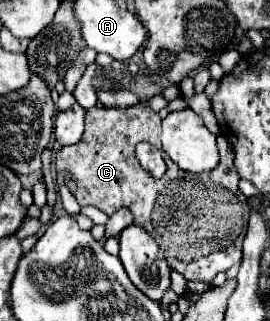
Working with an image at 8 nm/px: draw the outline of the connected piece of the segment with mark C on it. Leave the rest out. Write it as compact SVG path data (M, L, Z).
M141 101L133 107L91 107L85 117L85 133L83 139L77 145L63 147L55 153L55 167L57 173L67 173L65 185L75 195L79 205L93 205L101 209L107 215L117 213L121 207L127 207L135 223L143 229L147 229L153 239L163 249L165 259L169 261L171 269L179 271L187 281L207 281L211 283L213 277L221 271L227 271L233 265L239 265L243 259L241 245L243 245L243 233L247 231L247 217L249 217L249 201L239 191L239 173L233 165L235 153L231 149L231 143L221 137L221 163L211 173L187 173L181 171L169 157L163 153L163 159L167 163L167 171L161 179L153 179L143 167L139 165L135 157L135 145L141 141L147 141L155 147L161 147L159 141L161 135L161 117L157 111L153 111L147 101Z

